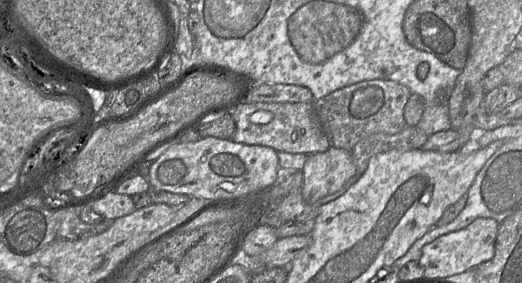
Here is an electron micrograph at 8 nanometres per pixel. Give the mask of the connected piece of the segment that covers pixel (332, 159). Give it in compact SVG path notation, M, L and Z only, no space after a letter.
M331 146L327 151L306 155L301 193L310 204L337 192L356 174L352 151Z

